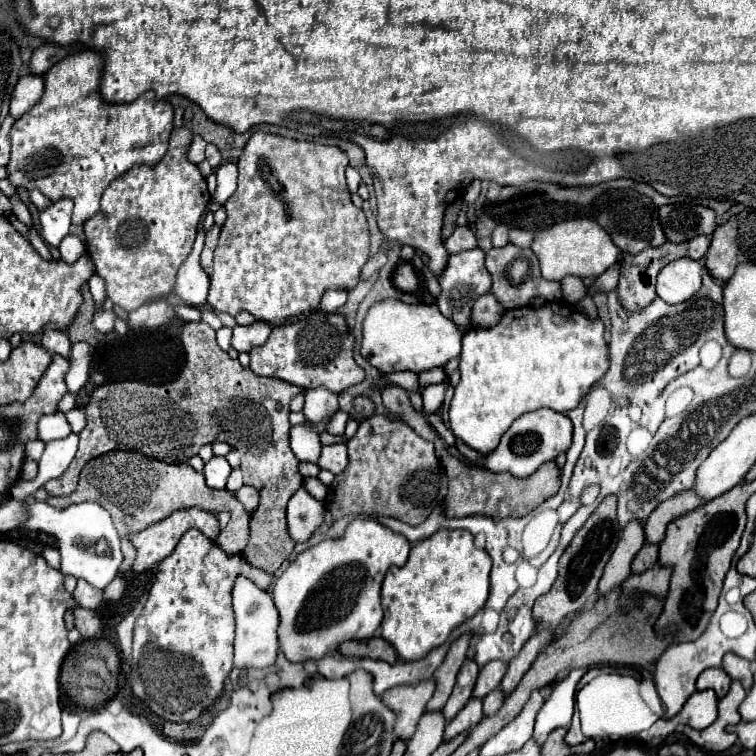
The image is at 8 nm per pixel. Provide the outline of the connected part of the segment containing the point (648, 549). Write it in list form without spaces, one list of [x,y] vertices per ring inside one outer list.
[[[645,543],[645,545],[641,547],[641,551],[635,555],[635,559],[633,559],[633,563],[631,563],[631,571],[633,571],[633,573],[641,573],[641,571],[651,569],[651,567],[657,563],[657,553],[659,553],[659,547],[657,547],[657,545]]]

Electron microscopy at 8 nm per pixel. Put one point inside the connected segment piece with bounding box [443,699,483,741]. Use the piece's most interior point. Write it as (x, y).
(471, 714)

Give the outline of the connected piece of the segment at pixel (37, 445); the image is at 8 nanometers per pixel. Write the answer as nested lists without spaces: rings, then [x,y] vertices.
[[[37,439],[37,441],[27,441],[27,449],[25,449],[27,459],[39,461],[41,455],[43,455],[43,451],[45,451],[45,443],[43,443],[41,439]]]

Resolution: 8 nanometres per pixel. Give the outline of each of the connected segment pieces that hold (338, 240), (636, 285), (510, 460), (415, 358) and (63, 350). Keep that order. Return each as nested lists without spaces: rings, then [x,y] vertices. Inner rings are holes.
[[[257,131],[247,141],[239,161],[237,191],[227,199],[227,221],[221,227],[213,259],[209,303],[223,313],[249,311],[271,325],[315,311],[329,289],[351,291],[361,281],[361,269],[369,259],[369,231],[361,209],[351,203],[345,183],[347,155],[339,147],[287,139]]]
[[[698,235],[693,239],[685,241],[685,243],[671,243],[665,241],[661,247],[651,247],[645,249],[637,255],[631,253],[621,253],[621,275],[619,275],[619,285],[617,285],[617,295],[619,295],[619,303],[629,311],[643,311],[647,305],[651,305],[651,301],[657,297],[655,293],[655,277],[657,273],[671,261],[679,259],[679,257],[703,257],[707,253],[710,246],[710,239],[705,235]]]
[[[537,409],[533,413],[521,415],[501,437],[501,443],[485,459],[485,467],[493,473],[511,473],[517,479],[525,479],[535,473],[543,463],[553,461],[559,453],[567,451],[571,445],[573,425],[565,413],[553,409]]]
[[[387,299],[375,303],[363,321],[361,355],[381,373],[425,371],[445,365],[461,351],[461,331],[453,319],[441,315],[435,303],[403,303]]]
[[[47,329],[43,331],[43,337],[41,337],[41,345],[49,351],[49,353],[57,353],[57,355],[63,355],[63,357],[71,357],[71,343],[69,343],[69,337],[65,331],[57,331],[57,329]]]

